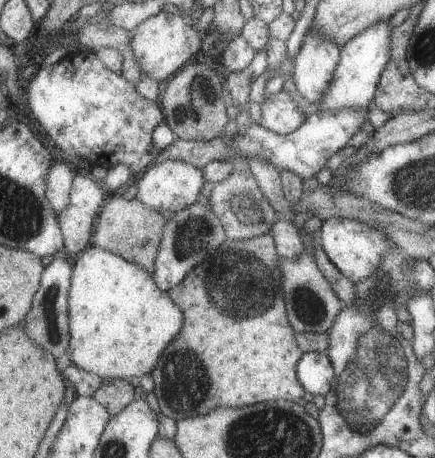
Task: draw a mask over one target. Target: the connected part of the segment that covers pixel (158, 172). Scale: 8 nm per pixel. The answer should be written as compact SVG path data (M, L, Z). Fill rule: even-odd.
M165 160L161 164L155 164L135 181L138 185L137 198L145 205L157 211L169 210L173 213L190 208L200 201L207 182L203 169L183 160Z

